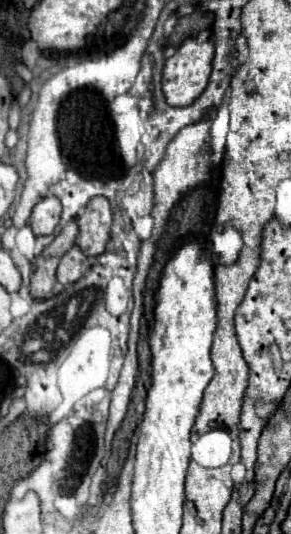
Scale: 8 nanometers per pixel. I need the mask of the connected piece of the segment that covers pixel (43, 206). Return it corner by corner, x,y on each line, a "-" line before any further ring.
45,196
31,212
31,220
29,226
33,228
33,232
37,236
45,236
45,234
53,234
55,226
59,224
61,218
61,202
55,196

